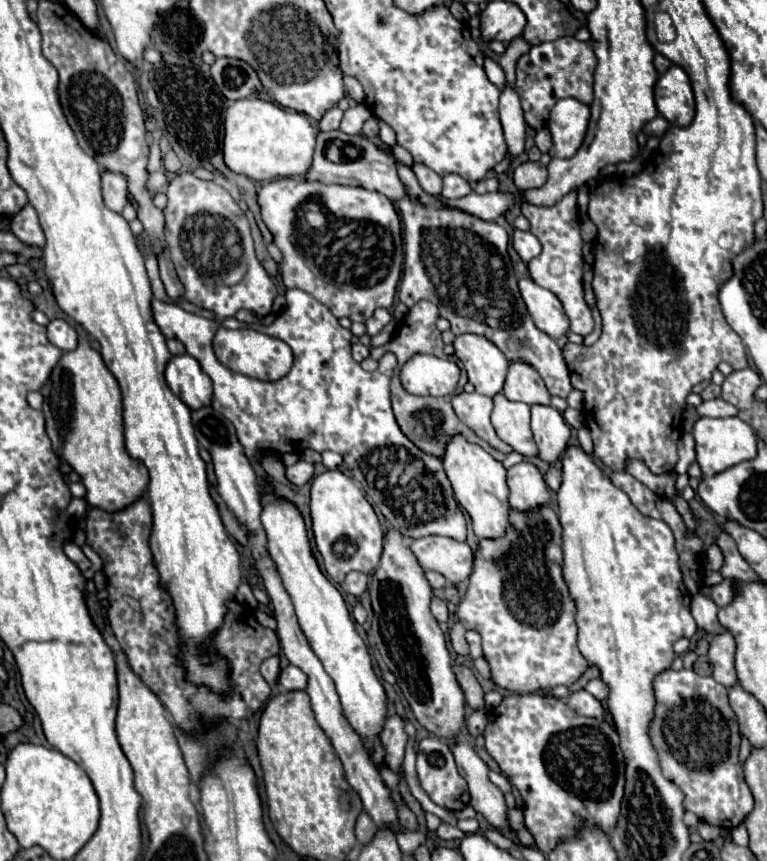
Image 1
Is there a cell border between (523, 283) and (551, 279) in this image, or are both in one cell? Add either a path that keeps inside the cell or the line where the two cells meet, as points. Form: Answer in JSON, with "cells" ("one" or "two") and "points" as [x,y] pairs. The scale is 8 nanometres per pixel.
{"cells":"two","points":[[527,275],[532,277],[532,280],[542,286],[542,288],[550,290],[560,300],[570,321],[569,331]]}

